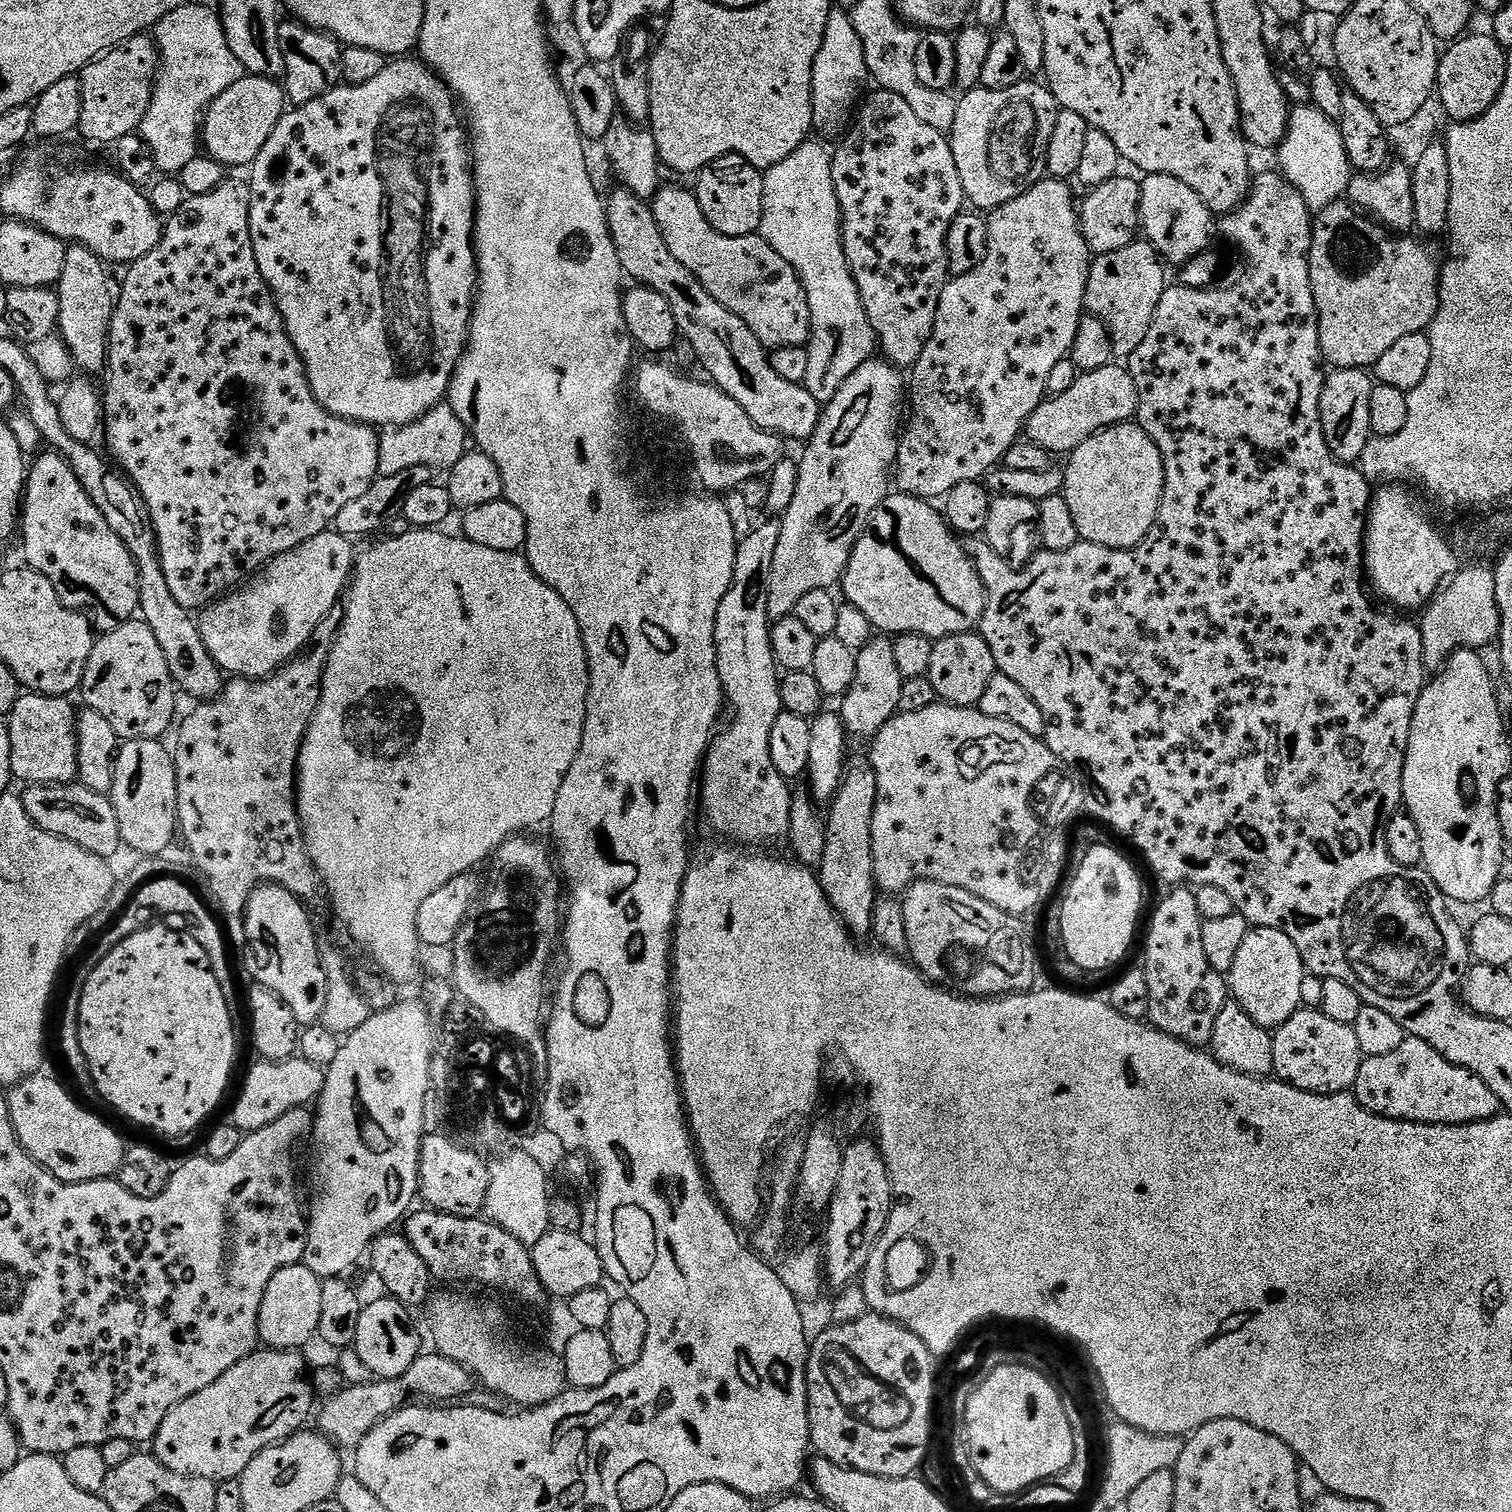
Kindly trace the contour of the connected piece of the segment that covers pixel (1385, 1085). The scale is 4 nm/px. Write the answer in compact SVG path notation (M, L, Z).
M1405 1038L1402 1046L1381 1056L1361 1059L1354 1095L1374 1114L1419 1124L1473 1124L1492 1120L1502 1112L1494 1090L1482 1078L1450 1063L1438 1050L1415 1038Z

